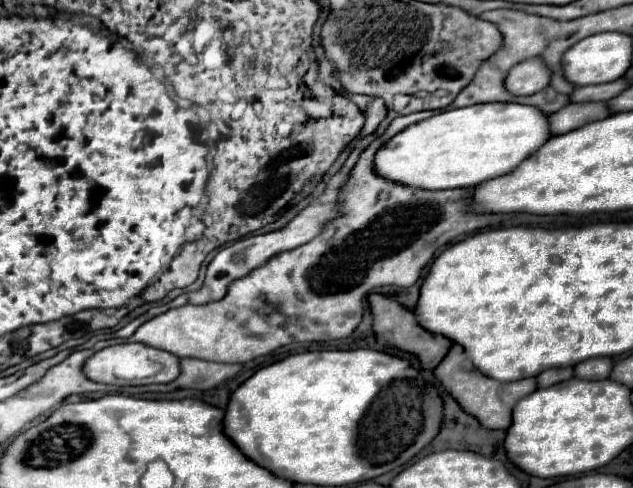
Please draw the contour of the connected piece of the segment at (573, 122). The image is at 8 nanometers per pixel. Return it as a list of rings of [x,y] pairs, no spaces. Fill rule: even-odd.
[[[583,102],[583,104],[567,104],[561,110],[549,114],[549,134],[559,136],[567,134],[575,128],[581,128],[589,122],[603,120],[611,116],[603,102]]]

